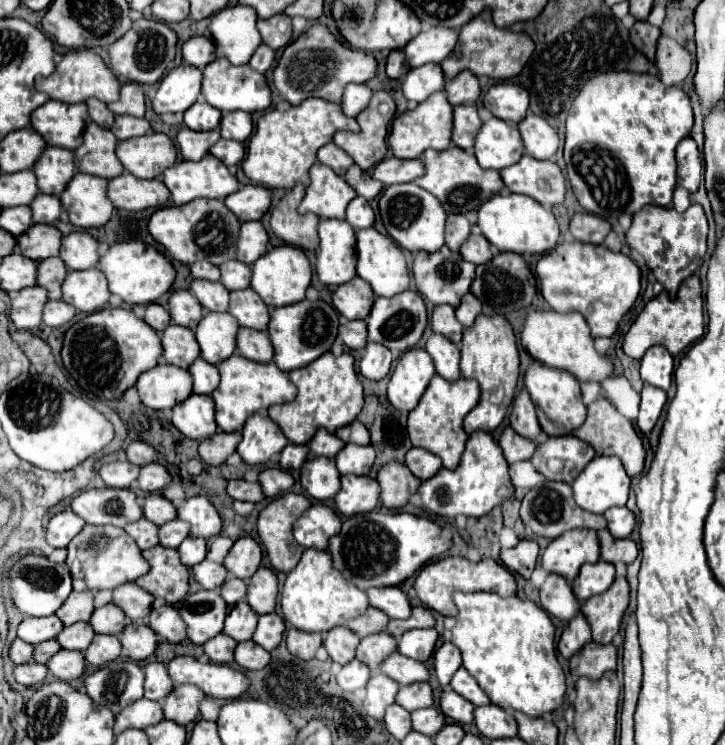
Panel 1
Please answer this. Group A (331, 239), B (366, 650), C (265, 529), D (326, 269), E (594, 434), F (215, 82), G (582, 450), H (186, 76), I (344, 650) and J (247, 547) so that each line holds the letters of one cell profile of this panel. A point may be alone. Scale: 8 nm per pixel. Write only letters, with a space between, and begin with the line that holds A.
A D
B
C
E
F
G
H
I
J

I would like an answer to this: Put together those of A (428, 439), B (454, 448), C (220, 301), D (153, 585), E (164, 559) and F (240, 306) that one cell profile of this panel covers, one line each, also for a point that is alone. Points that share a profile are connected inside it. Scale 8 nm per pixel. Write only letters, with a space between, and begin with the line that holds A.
A B
C
D E
F

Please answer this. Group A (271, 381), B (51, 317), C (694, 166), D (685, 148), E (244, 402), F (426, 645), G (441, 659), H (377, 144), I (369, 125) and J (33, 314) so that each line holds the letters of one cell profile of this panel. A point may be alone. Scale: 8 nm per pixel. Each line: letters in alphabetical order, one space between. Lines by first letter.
A E
B
C D
F
G
H I
J

